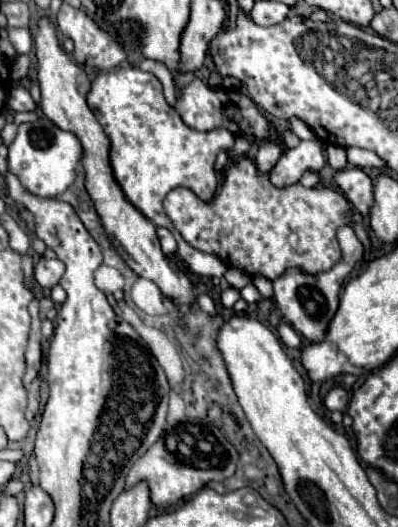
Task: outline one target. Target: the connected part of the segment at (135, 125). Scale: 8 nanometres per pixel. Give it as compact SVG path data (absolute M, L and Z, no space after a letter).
M120 66L110 72L100 72L92 82L92 90L88 92L88 106L96 114L106 136L110 138L110 166L114 172L114 180L122 188L128 202L134 208L138 208L154 226L168 228L174 234L177 242L177 254L186 262L192 272L196 272L200 276L224 276L228 266L218 256L200 254L196 248L192 248L180 236L180 232L176 232L172 220L166 216L166 212L162 208L162 202L164 202L166 194L178 186L190 188L202 200L210 200L214 196L216 184L218 184L218 176L214 170L216 154L224 148L234 146L234 134L226 128L212 128L208 132L200 132L196 128L186 126L184 120L180 118L180 114L166 102L160 80L154 74L142 72L140 68L134 68L134 66Z

